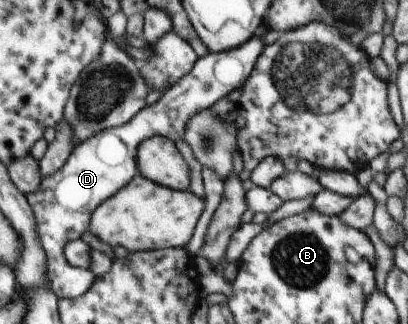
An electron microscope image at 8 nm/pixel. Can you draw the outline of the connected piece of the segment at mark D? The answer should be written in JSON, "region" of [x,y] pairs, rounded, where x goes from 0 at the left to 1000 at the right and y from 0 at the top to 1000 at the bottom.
{"region":[[[642,71],[618,117],[586,145],[485,176],[473,213],[402,281],[380,318],[343,336],[309,383],[250,398],[179,451],[159,503],[135,534],[103,546],[96,571],[64,596],[91,691],[93,747],[110,778],[113,870],[142,920],[194,920],[235,858],[218,830],[169,818],[157,762],[164,747],[194,741],[216,713],[228,645],[292,590],[336,534],[333,466],[341,448],[382,417],[422,435],[444,432],[471,358],[522,327],[564,281],[581,278],[613,238],[623,194],[650,151],[635,123],[650,96],[652,80]]]}

